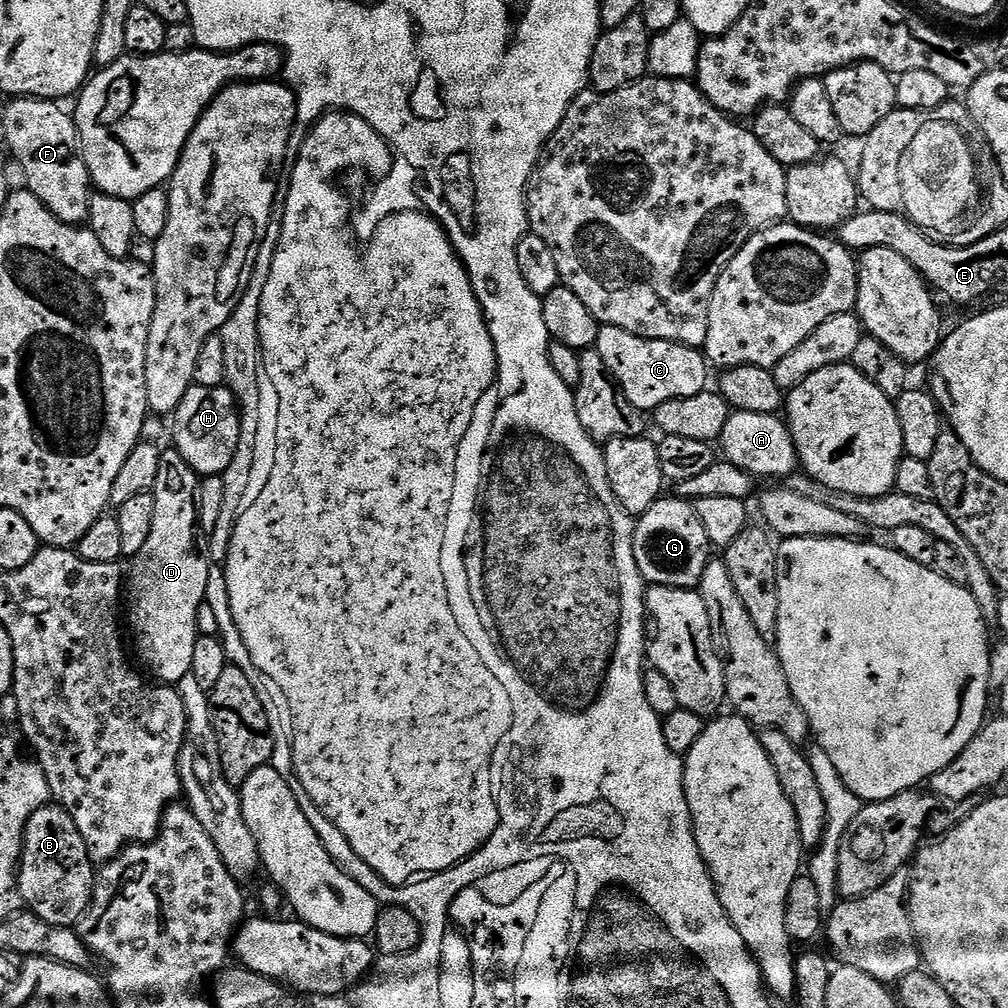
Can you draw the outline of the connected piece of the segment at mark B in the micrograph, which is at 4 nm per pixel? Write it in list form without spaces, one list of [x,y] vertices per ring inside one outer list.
[[[59,806],[39,808],[30,818],[24,831],[24,847],[20,854],[18,869],[18,887],[21,901],[27,911],[33,912],[38,918],[50,922],[59,928],[72,928],[83,916],[92,900],[94,887],[94,861],[90,855],[88,843],[82,838],[78,826],[74,826],[74,818],[66,809]]]

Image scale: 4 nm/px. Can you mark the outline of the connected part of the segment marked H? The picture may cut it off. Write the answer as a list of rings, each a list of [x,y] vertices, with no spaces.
[[[193,384],[186,390],[182,402],[177,406],[172,420],[172,436],[176,439],[175,451],[182,454],[184,461],[201,477],[219,476],[230,466],[235,452],[239,448],[242,439],[240,433],[240,412],[235,394],[228,387],[207,388]]]

